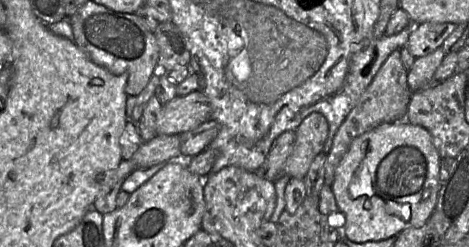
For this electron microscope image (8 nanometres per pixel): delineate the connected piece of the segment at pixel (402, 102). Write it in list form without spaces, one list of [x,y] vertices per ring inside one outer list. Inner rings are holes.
[[[394,50],[384,61],[370,85],[363,92],[357,104],[351,109],[336,132],[331,149],[325,161],[325,184],[331,186],[336,168],[347,152],[352,141],[381,124],[405,120],[407,107],[413,92],[407,84],[408,71],[402,64],[400,50]]]

